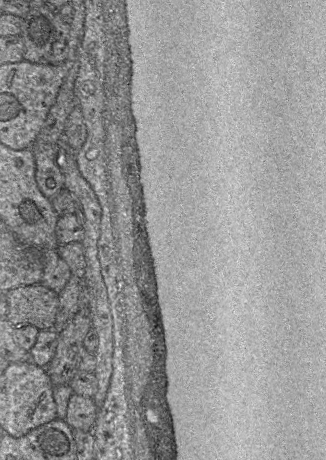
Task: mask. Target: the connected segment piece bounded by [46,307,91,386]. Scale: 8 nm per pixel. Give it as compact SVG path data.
M81 307L71 321L58 330L57 347L54 357L46 367L54 386L69 384L77 370L77 355L83 340L91 329L91 319L87 307Z

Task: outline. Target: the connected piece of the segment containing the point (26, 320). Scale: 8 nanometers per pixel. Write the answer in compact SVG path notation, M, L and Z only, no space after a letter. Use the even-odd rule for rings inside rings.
M39 284L21 286L6 292L6 319L14 326L29 324L38 330L54 329L58 308L57 292Z

